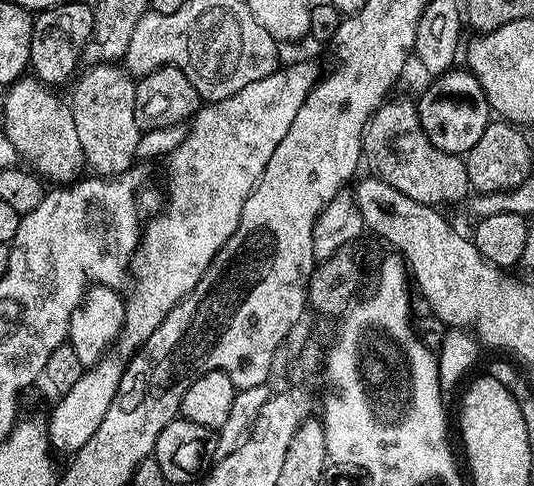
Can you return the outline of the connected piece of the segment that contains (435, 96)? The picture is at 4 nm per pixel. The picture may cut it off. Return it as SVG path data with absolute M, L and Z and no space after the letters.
M456 67L440 74L416 102L422 129L438 150L449 154L465 155L491 122L490 105L480 81L470 70Z

